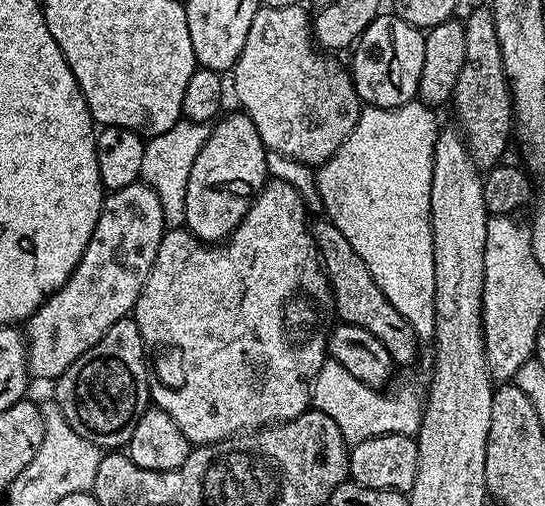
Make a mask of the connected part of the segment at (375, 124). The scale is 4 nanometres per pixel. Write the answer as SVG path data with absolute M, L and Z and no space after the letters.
M364 107L357 118L357 126L353 126L353 134L349 134L349 138L345 138L345 142L336 150L335 155L331 156L324 164L318 165L317 172L319 172L319 200L323 203L324 210L327 211L324 212L326 219L333 221L337 226L337 230L341 230L341 234L345 234L345 238L349 238L349 246L353 246L353 250L357 250L357 254L361 254L361 262L365 262L365 266L369 266L369 274L373 274L373 282L377 282L377 286L381 286L381 294L385 294L389 298L389 302L393 302L397 306L399 313L413 326L413 330L419 336L420 341L427 342L435 334L435 263L433 262L433 230L431 229L429 202L371 200L371 192L429 192L431 189L431 183L433 182L431 154L439 137L440 125L438 123L431 124L432 109L430 107L415 107Z

